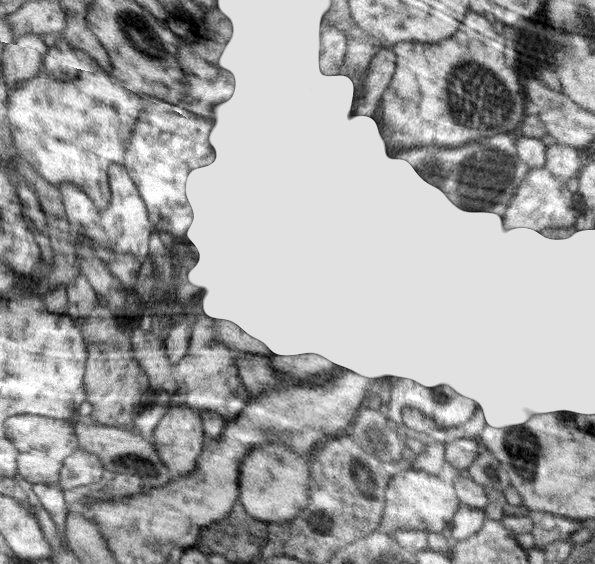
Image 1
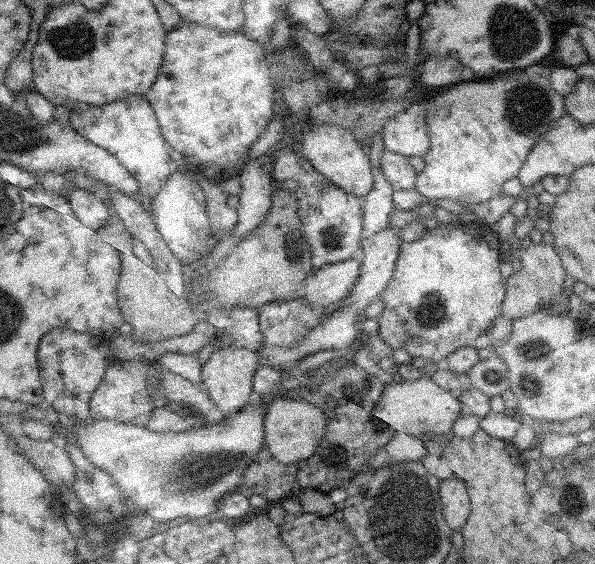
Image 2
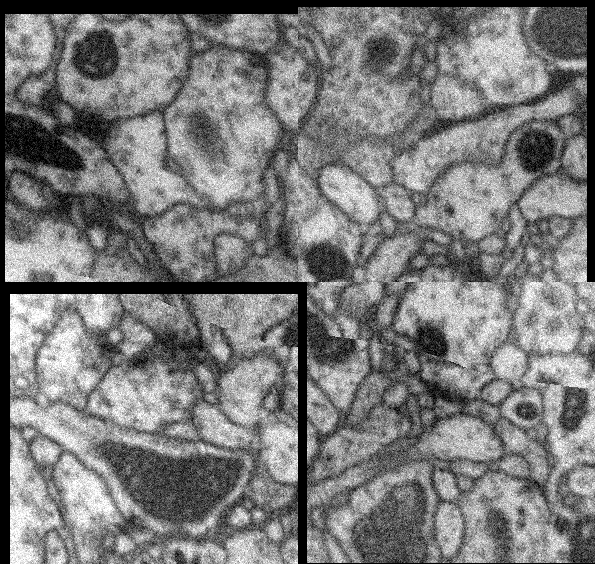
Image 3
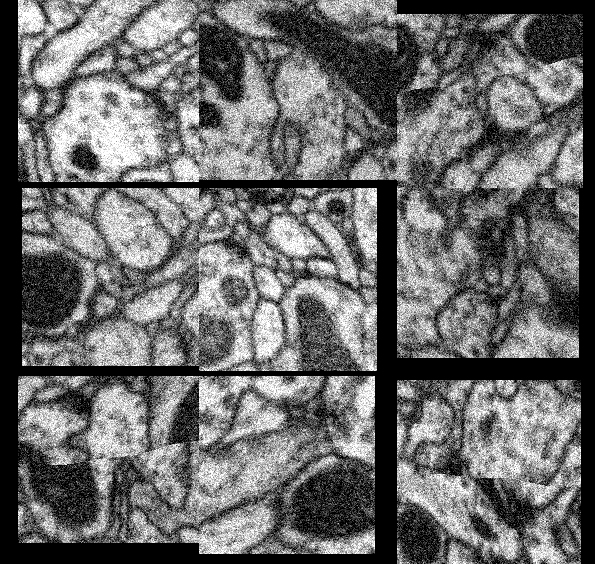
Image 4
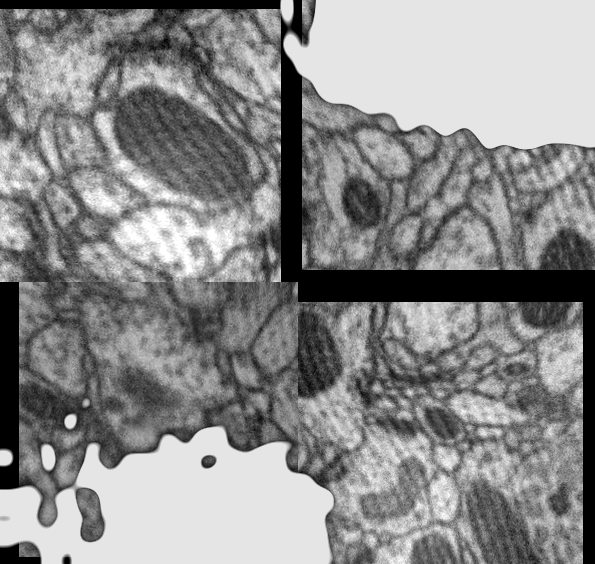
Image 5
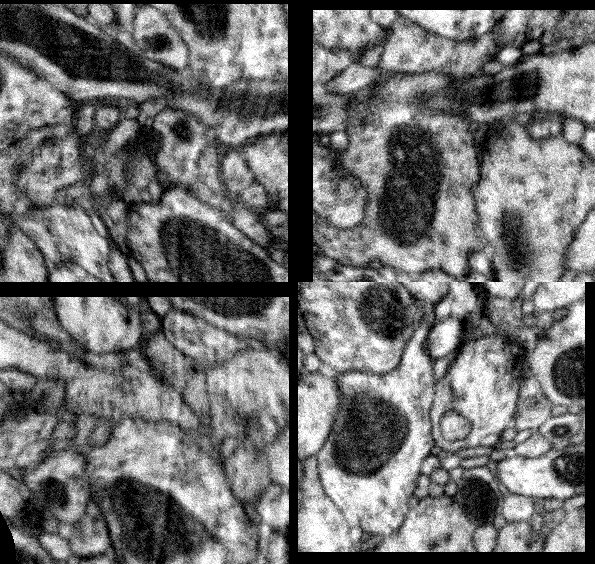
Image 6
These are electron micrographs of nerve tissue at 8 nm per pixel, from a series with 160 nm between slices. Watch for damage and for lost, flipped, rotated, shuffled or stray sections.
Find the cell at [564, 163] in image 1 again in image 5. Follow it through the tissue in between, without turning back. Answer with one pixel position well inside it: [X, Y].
[545, 177]

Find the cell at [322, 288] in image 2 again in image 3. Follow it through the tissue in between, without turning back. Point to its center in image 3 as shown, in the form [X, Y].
[371, 290]

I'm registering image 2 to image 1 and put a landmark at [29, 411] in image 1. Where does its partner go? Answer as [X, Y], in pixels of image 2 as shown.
[59, 326]

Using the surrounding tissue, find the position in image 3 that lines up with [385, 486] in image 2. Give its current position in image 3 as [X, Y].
[376, 493]

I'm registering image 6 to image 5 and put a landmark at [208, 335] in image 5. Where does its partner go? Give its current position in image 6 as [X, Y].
[212, 456]

